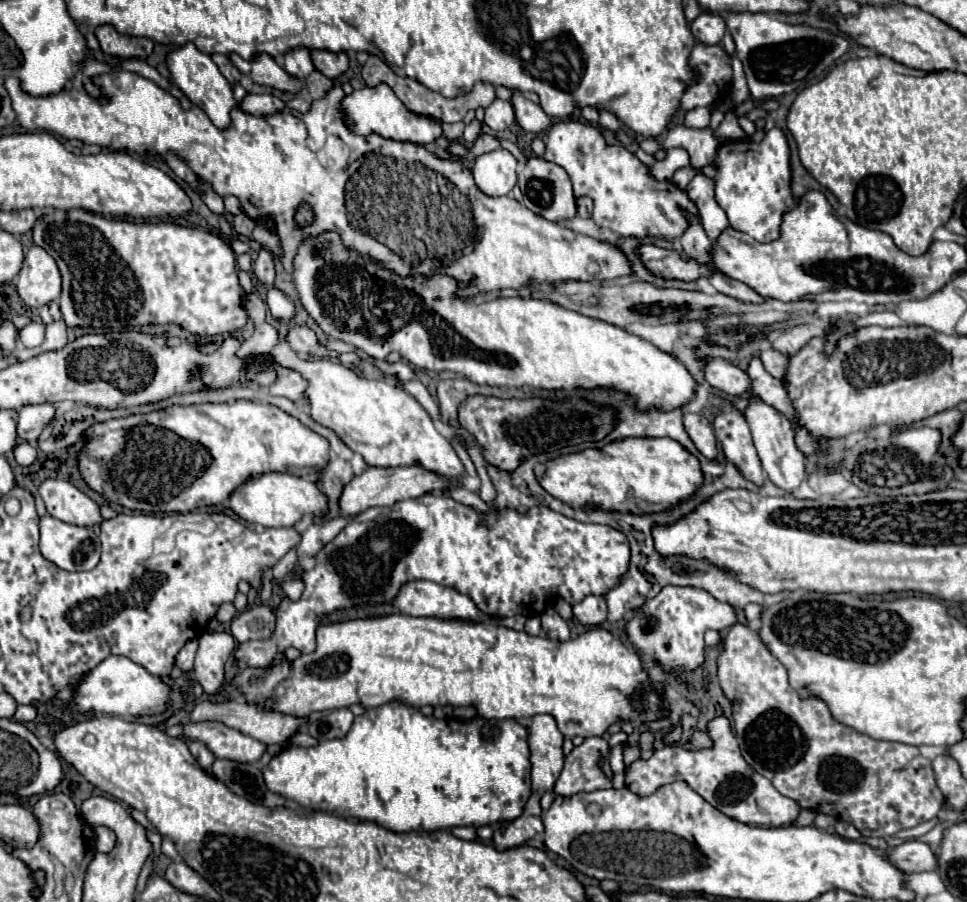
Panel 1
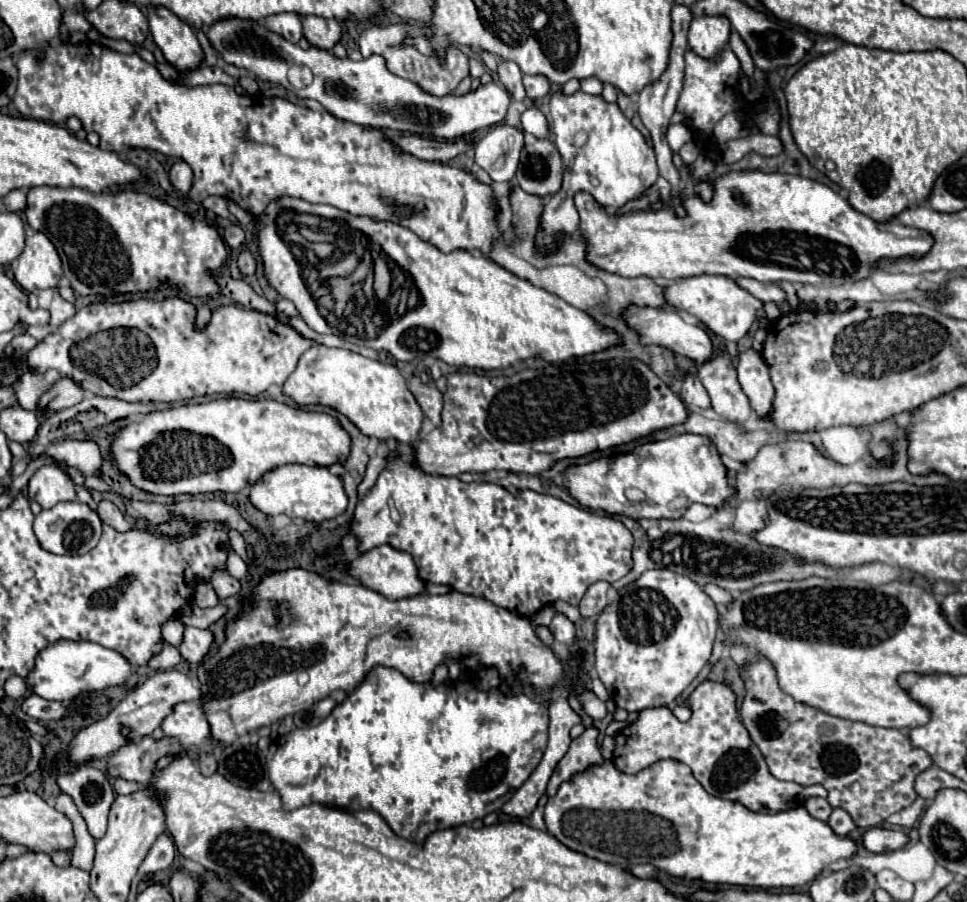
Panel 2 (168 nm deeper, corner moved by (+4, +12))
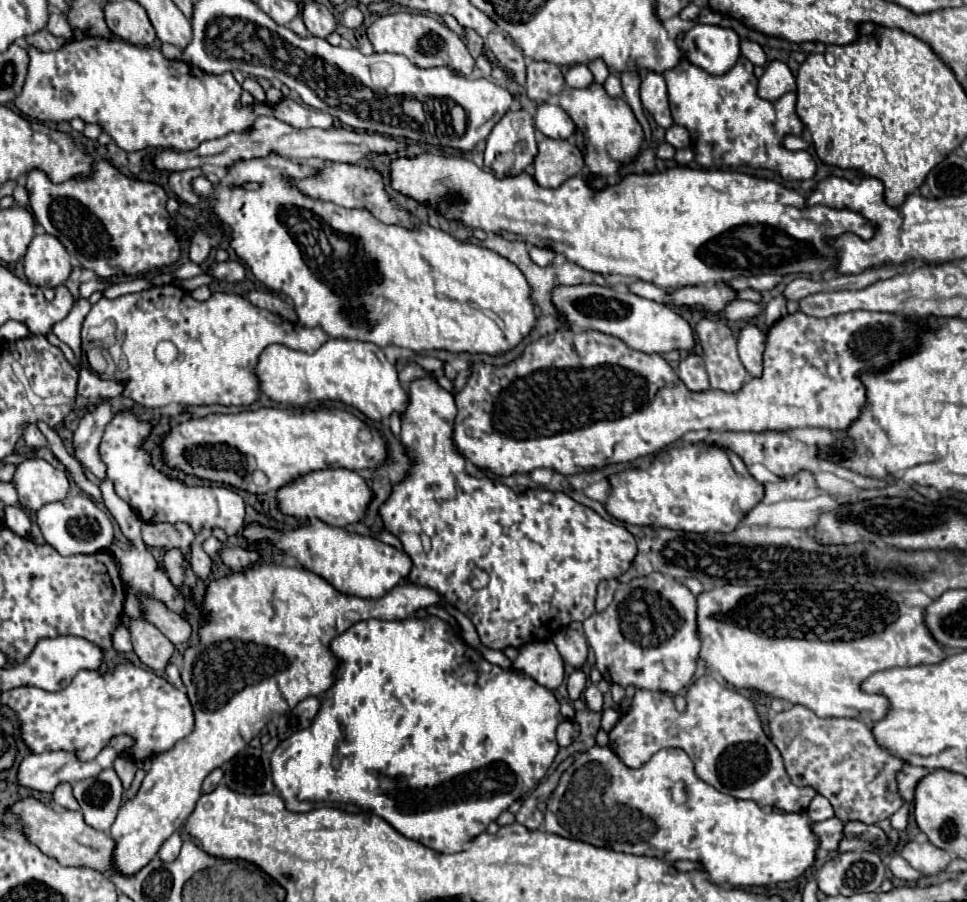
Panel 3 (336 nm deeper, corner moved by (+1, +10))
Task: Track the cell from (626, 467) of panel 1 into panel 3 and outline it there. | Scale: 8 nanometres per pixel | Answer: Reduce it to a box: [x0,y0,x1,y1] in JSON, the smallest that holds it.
[605,443,763,533]

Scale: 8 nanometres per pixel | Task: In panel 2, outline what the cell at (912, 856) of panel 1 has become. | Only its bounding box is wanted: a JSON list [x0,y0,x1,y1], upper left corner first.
[862,827,908,853]

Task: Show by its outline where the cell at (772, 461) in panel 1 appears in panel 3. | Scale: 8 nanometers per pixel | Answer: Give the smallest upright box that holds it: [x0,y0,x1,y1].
[737,325,765,377]

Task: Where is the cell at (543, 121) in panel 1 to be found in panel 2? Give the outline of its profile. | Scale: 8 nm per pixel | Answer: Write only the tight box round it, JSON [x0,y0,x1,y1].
[498,59,526,101]

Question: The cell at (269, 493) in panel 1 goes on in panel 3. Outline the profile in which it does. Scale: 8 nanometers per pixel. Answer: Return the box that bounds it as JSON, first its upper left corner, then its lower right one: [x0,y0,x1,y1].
[277,469,373,527]

